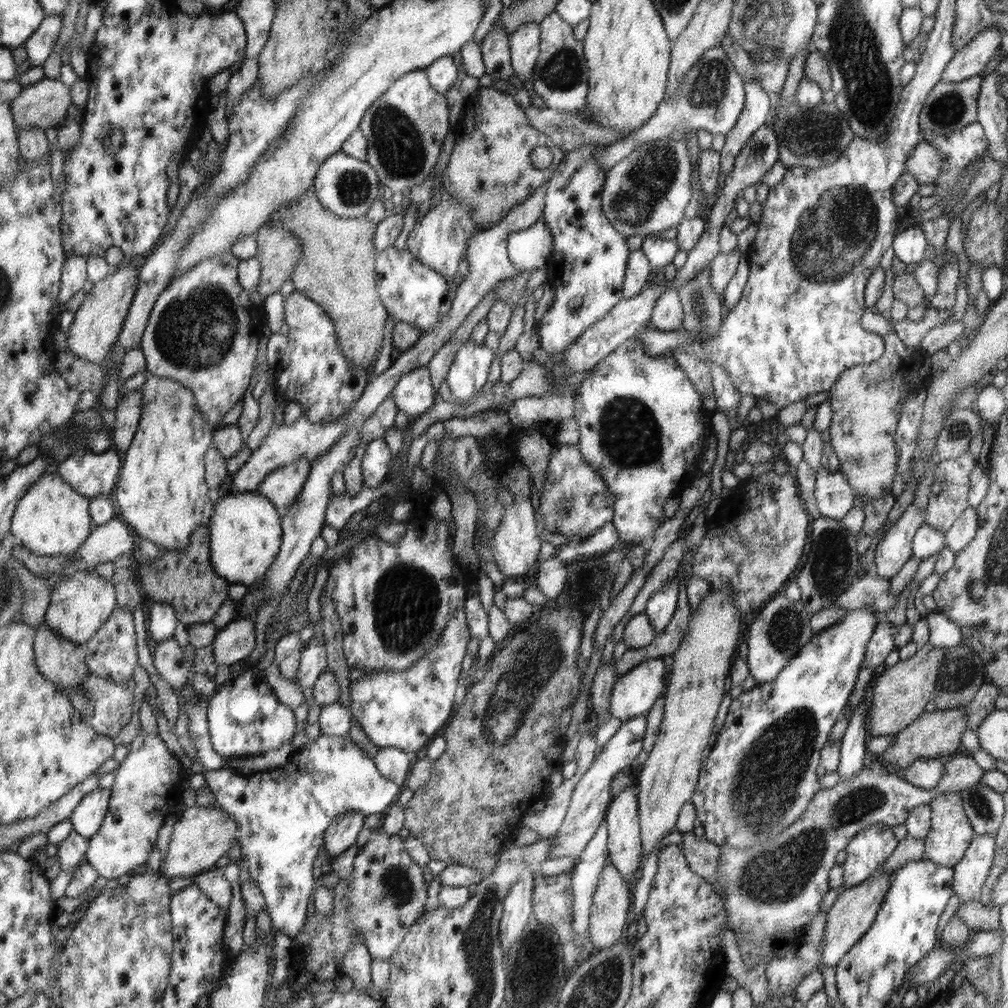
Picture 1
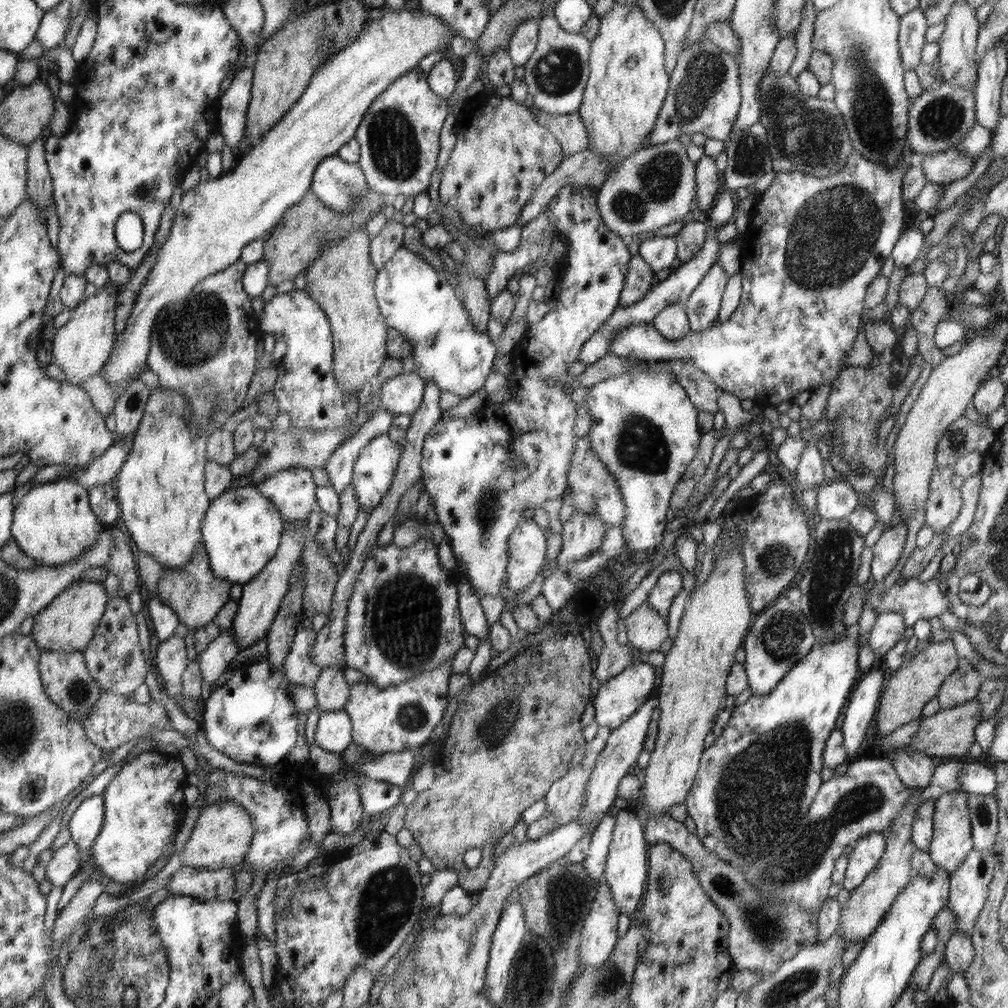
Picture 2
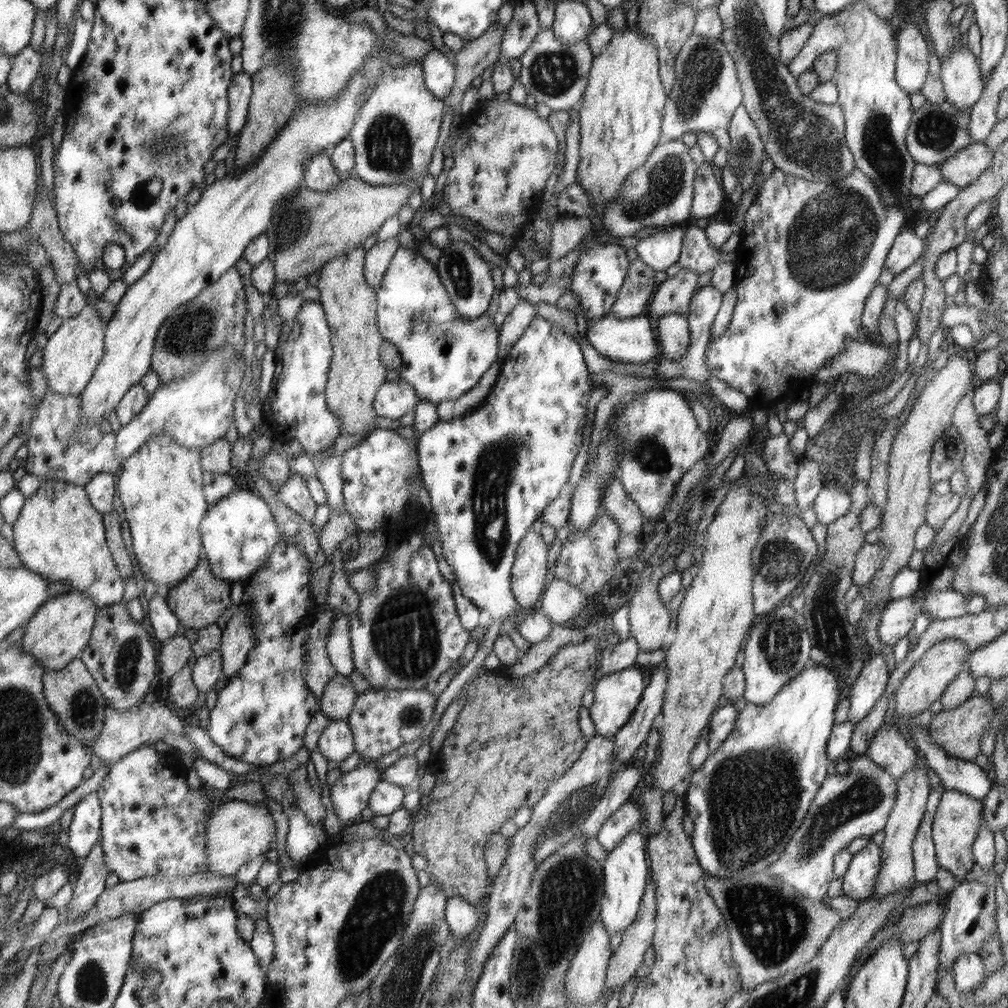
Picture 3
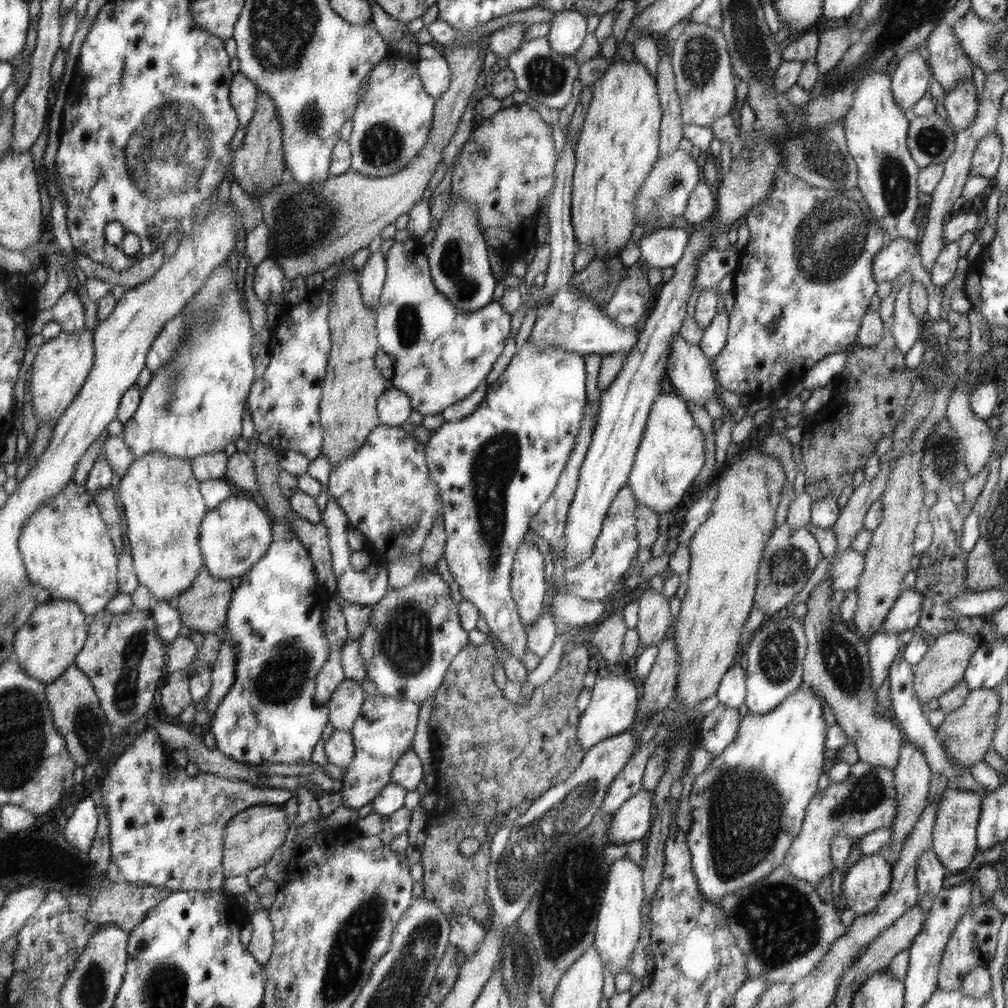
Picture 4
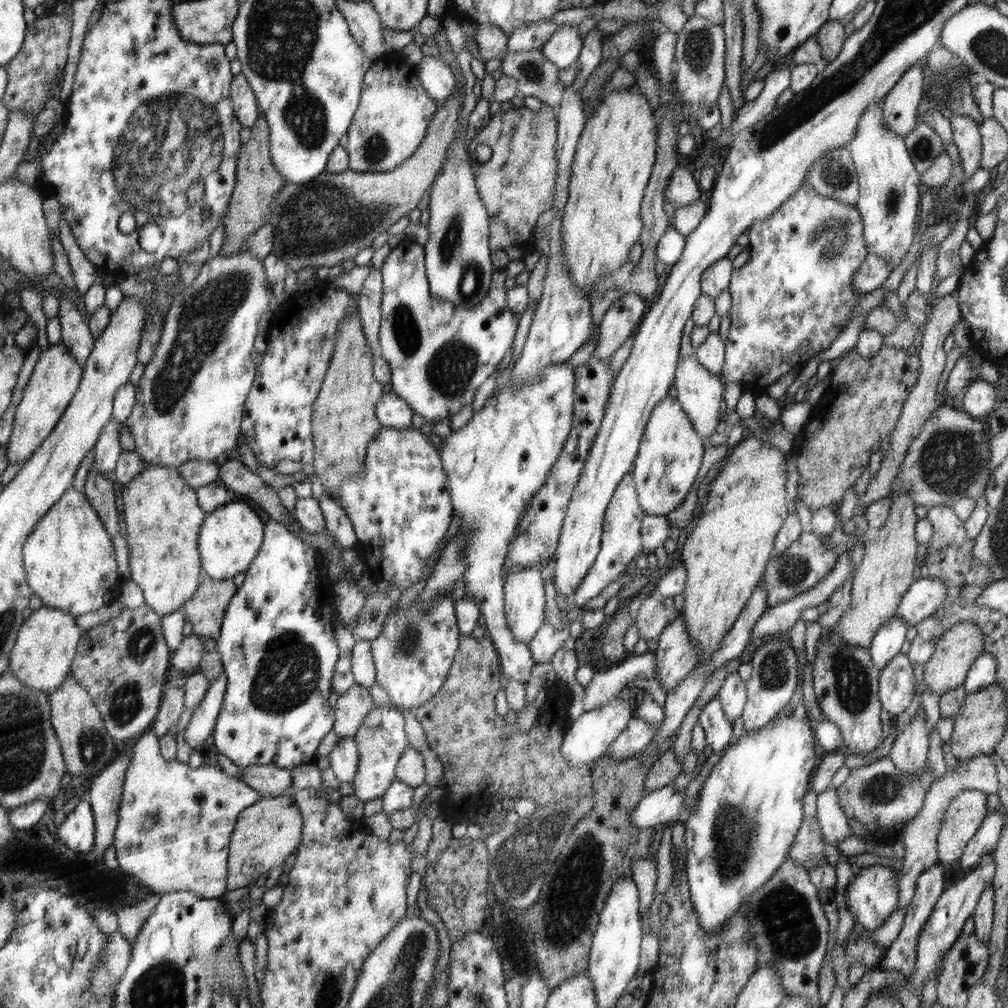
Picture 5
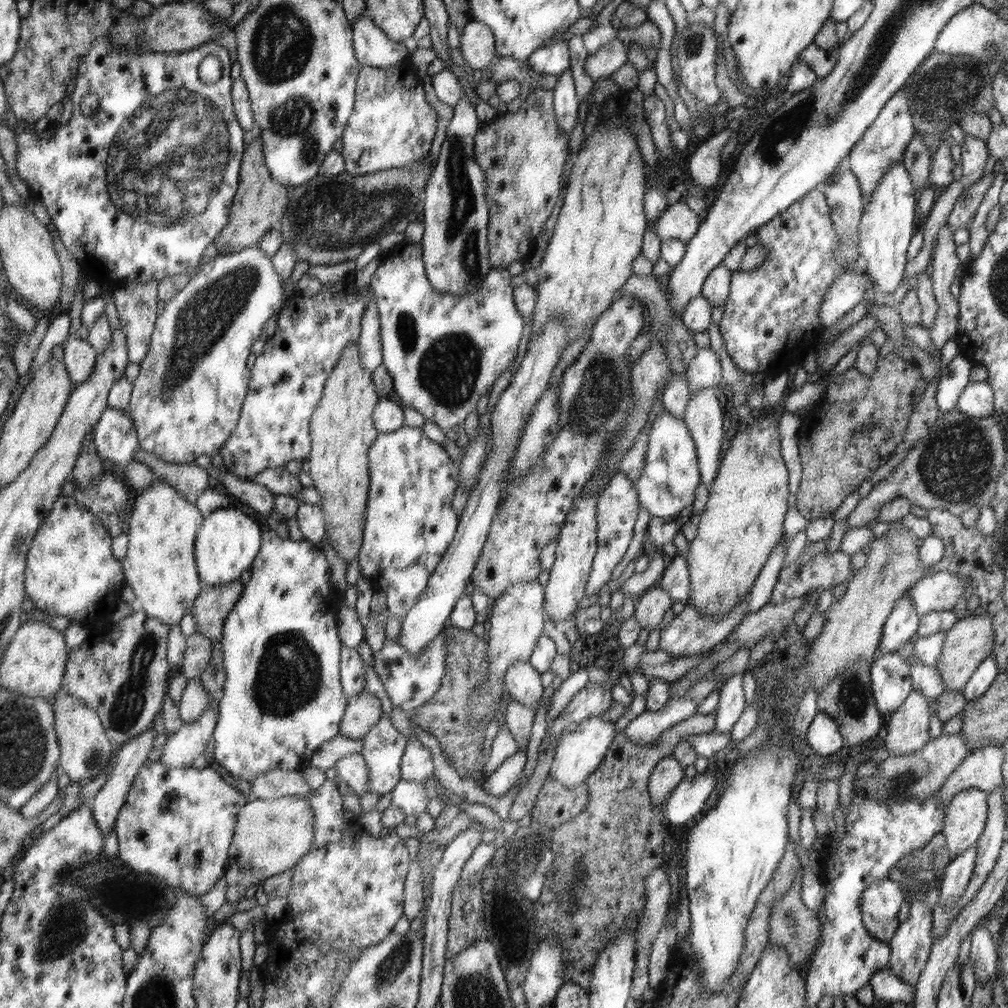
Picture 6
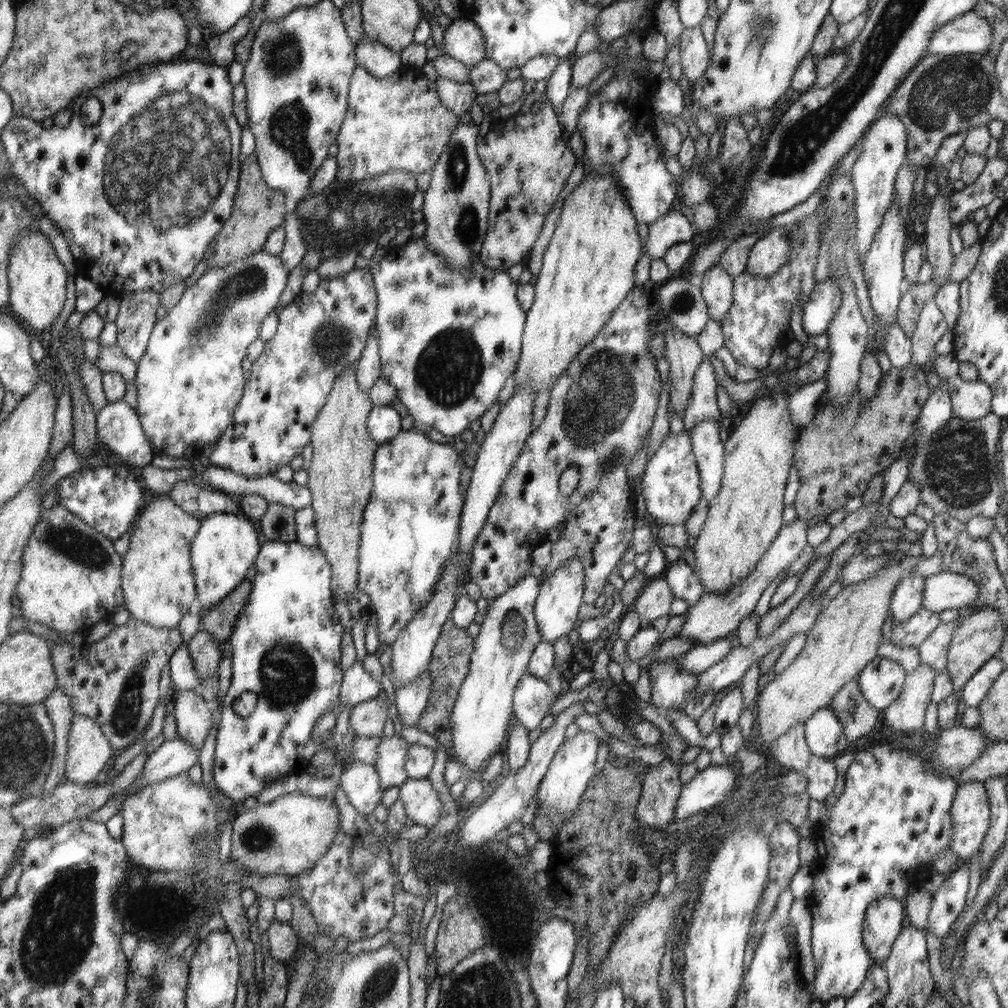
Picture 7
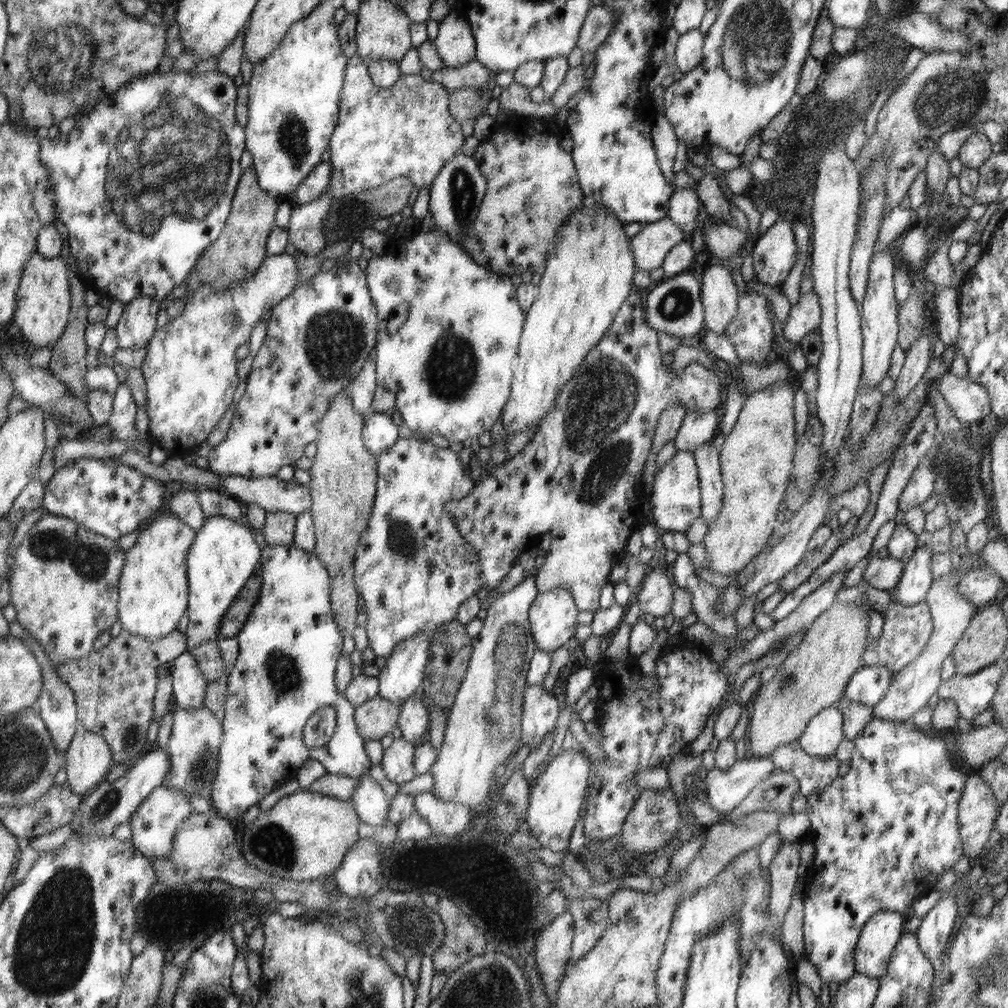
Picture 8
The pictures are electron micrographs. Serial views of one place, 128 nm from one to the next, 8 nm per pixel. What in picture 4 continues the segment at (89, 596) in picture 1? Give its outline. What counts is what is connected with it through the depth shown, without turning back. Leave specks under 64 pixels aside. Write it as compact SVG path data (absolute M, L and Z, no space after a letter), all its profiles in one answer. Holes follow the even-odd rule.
M50 599L43 603L36 603L35 610L28 620L18 629L17 640L13 642L13 657L18 661L18 665L34 678L36 681L42 681L44 686L64 675L70 665L74 665L77 660L77 654L81 652L88 637L89 615L81 609L76 601L54 600Z

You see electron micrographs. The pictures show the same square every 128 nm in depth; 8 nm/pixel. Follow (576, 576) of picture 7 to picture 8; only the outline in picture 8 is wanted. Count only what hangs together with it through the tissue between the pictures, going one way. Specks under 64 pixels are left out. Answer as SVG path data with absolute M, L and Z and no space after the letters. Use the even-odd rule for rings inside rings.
M566 587L539 594L529 610L537 649L554 652L570 640L574 636L578 609L572 591Z

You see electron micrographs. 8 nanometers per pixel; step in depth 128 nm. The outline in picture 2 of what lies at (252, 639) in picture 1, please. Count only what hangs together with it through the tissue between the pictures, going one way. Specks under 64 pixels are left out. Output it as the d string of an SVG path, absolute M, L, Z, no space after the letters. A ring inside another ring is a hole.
M232 629L222 631L206 650L198 653L197 660L203 680L215 686L216 681L226 673L230 663L244 648L238 645L238 639L234 637Z

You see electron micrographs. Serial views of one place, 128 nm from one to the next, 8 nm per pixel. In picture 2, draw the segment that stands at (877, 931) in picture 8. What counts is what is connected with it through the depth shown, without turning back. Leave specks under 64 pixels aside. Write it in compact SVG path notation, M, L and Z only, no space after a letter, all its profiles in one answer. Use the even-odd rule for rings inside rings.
M882 833L866 834L855 841L854 849L848 855L848 866L842 883L844 889L851 892L862 885L862 882L877 869L887 844L888 838Z

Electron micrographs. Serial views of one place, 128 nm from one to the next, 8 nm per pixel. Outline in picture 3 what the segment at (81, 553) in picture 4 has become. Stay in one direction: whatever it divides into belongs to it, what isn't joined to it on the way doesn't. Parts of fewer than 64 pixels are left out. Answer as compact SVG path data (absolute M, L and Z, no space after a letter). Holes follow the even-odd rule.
M45 479L36 493L29 496L14 523L14 548L22 560L22 566L41 574L48 581L69 581L70 591L80 591L93 598L98 608L120 603L126 586L120 568L113 558L105 535L104 515L97 510L85 487L62 479Z

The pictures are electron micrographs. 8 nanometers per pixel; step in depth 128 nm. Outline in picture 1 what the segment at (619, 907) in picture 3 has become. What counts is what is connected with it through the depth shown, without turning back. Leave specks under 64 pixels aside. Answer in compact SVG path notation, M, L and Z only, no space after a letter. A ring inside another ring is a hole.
M634 784L616 793L605 818L608 830L608 858L632 884L640 866L640 830Z

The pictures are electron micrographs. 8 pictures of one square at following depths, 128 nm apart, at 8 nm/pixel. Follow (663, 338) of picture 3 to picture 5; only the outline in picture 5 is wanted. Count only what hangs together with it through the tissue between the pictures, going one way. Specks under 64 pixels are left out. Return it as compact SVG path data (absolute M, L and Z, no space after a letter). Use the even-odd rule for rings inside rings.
M696 353L682 357L681 364L677 365L676 380L677 402L684 408L685 413L693 422L698 435L701 438L710 438L714 435L716 424L718 424L718 414L720 414L720 402L722 402L722 392L724 392L724 380L711 373L696 358Z

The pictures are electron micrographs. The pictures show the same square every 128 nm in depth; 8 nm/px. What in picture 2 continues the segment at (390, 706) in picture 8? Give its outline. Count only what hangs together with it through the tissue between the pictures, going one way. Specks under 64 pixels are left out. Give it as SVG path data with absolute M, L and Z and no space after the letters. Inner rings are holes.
M326 667L314 683L317 708L320 712L339 711L346 708L350 700L350 686L346 684L342 672L336 667Z

